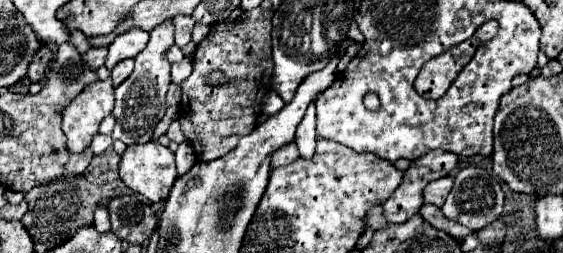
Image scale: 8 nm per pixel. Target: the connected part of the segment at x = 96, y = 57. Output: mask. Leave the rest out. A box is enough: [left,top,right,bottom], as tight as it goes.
[82,47,108,69]

